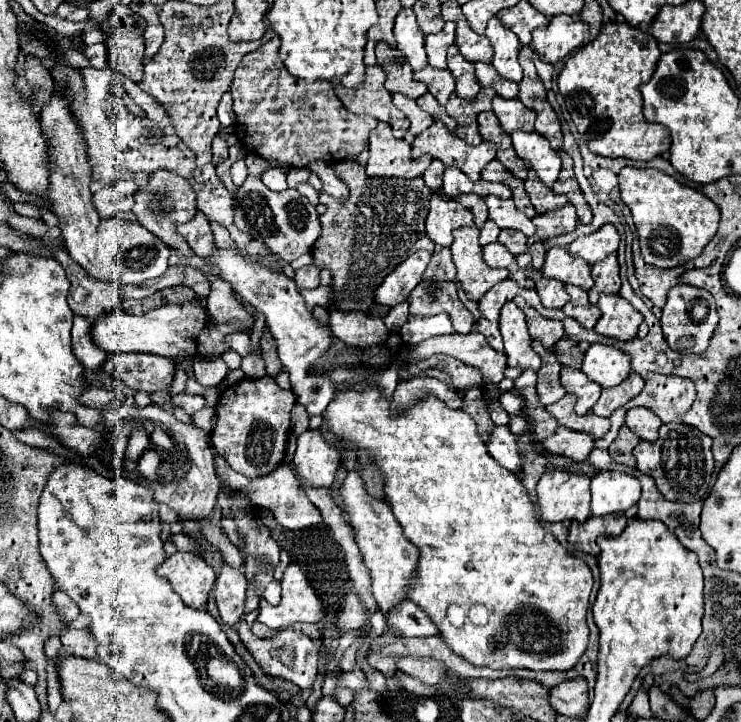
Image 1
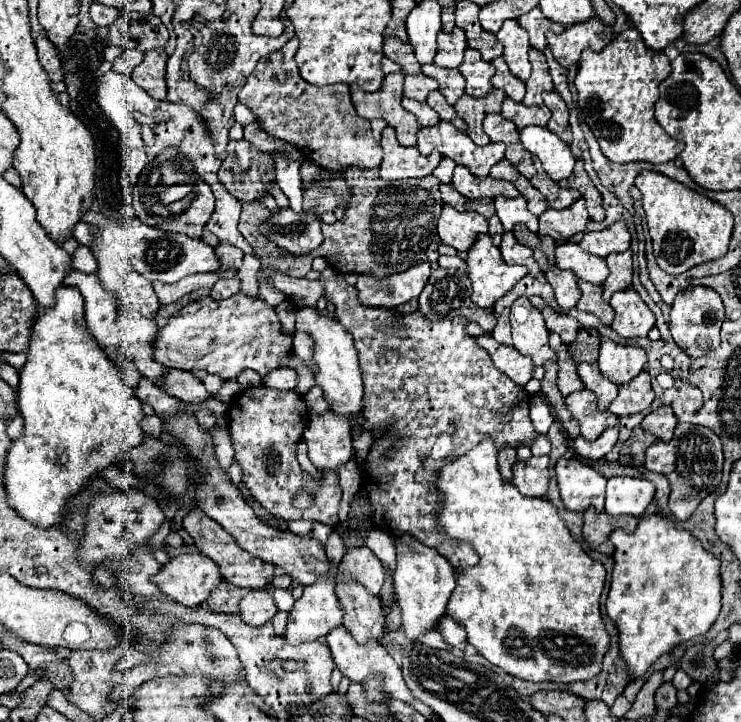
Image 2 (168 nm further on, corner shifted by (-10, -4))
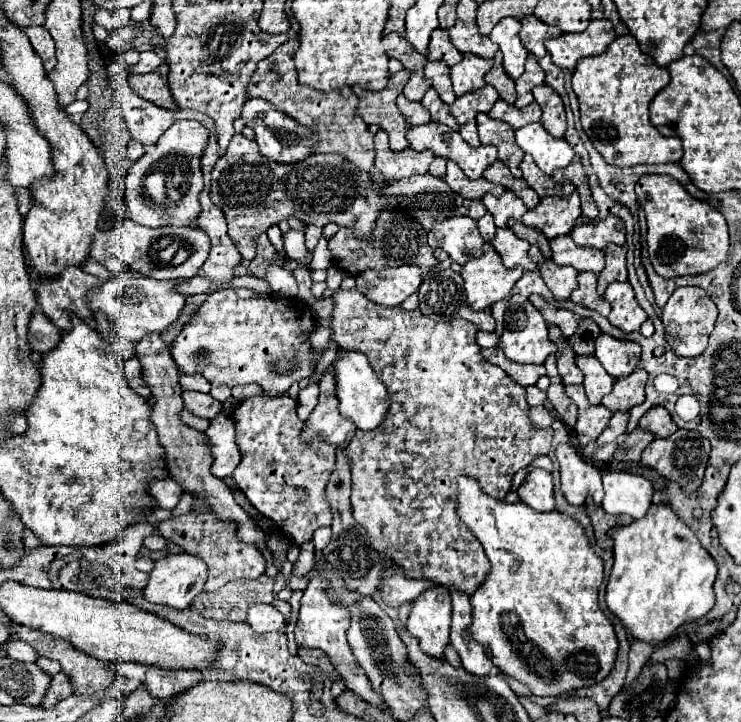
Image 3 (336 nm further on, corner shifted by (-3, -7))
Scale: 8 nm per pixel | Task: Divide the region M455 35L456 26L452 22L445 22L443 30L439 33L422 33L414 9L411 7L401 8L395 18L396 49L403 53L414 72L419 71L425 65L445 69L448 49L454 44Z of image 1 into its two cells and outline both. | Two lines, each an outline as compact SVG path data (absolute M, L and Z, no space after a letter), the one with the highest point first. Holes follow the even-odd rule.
M401 8L395 18L394 36L396 49L403 53L405 60L413 71L419 71L428 65L427 52L425 52L425 34L419 29L414 9Z
M445 22L439 33L425 34L424 46L427 52L428 65L437 69L447 67L447 56L450 45L455 42L456 26L452 22Z

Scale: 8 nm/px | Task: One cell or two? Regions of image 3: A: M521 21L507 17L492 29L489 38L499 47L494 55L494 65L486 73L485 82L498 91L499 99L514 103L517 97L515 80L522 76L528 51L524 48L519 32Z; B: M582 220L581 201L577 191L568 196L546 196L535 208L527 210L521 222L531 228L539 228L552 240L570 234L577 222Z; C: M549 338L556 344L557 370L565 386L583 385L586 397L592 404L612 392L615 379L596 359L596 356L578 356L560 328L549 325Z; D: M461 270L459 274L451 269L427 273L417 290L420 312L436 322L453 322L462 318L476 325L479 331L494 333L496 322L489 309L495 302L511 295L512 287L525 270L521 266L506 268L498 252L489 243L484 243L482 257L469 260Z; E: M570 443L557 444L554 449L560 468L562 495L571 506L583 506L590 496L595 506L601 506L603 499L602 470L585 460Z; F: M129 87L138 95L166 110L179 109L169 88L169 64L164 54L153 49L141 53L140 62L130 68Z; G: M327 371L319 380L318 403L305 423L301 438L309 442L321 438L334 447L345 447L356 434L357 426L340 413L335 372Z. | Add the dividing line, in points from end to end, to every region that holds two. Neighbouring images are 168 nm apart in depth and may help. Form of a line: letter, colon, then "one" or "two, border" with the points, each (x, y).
A: two, border (500, 50), (503, 68), (514, 80)
B: one
C: two, border (576, 355), (574, 362), (582, 373), (583, 384)
D: two, border (459, 274), (464, 283), (467, 302), (476, 310), (488, 309)
E: one
F: two, border (165, 62), (154, 71), (131, 73)
G: one

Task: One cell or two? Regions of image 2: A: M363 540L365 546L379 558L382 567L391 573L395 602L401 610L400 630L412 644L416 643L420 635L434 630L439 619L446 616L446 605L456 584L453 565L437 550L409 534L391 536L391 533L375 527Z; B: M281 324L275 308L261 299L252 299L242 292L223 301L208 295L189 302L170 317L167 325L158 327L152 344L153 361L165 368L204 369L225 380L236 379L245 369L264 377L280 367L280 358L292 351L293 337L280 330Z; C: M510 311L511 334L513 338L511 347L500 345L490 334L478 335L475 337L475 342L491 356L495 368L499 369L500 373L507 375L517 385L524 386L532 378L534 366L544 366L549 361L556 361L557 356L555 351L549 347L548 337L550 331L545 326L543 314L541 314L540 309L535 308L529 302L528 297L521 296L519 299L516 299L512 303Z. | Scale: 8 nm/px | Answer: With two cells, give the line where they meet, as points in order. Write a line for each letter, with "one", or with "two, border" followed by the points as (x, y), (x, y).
A: two, border (394, 536), (395, 564), (391, 572)
B: one
C: two, border (511, 346), (525, 354), (531, 360), (533, 366)

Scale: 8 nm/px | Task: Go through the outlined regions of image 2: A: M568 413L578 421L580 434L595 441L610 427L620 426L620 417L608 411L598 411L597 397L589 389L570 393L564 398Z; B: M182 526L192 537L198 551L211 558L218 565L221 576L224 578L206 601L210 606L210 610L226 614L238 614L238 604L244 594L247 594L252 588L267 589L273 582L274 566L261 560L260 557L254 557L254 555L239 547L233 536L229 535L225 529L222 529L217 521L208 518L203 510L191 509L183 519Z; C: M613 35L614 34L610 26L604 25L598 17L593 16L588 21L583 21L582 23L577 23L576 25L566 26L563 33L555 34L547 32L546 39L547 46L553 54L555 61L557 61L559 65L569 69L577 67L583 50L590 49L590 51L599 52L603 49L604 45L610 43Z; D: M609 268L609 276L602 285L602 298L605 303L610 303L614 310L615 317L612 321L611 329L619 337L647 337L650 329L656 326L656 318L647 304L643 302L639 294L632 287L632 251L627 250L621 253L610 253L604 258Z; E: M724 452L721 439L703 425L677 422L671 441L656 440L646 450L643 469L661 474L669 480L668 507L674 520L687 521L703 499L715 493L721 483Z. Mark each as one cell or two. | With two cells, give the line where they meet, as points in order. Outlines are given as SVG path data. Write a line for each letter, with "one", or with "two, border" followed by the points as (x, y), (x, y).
A: one
B: two, border (224, 580), (237, 586), (250, 589)
C: one
D: two, border (630, 288), (618, 290), (608, 300), (609, 302)
E: one

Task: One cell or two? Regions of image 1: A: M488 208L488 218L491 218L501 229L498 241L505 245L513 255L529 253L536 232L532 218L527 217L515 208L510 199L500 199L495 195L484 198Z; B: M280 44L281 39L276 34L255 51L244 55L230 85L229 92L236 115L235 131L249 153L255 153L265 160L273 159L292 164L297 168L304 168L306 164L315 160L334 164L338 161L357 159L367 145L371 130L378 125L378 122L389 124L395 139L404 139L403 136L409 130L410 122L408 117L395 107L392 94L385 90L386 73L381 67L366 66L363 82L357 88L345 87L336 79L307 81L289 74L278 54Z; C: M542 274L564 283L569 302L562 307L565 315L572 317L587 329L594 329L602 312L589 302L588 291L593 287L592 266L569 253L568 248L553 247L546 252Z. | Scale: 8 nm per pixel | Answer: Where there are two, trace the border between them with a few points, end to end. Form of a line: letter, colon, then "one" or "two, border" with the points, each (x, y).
A: two, border (501, 230), (503, 228), (520, 230), (532, 239)
B: two, border (331, 80), (330, 83), (336, 97), (350, 112), (369, 114), (377, 122)
C: two, border (564, 284), (576, 284), (587, 291)

